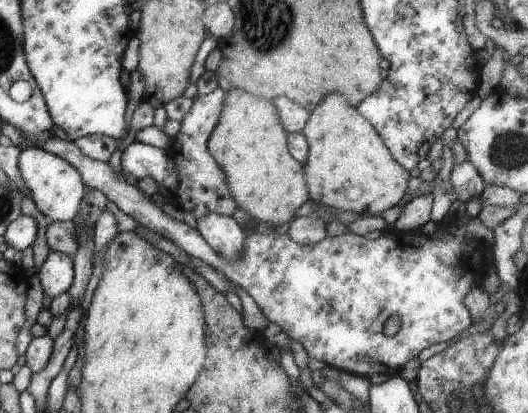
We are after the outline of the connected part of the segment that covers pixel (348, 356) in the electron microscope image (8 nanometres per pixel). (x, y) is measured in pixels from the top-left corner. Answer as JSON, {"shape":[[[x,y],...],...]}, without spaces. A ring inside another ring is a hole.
{"shape":[[[54,135],[37,148],[68,162],[78,171],[86,188],[102,192],[110,202],[114,202],[124,214],[128,214],[145,229],[166,238],[184,254],[188,253],[188,256],[204,261],[204,264],[212,266],[216,272],[221,272],[228,280],[244,288],[268,322],[275,322],[287,336],[300,343],[308,358],[322,361],[332,368],[363,377],[369,377],[370,374],[391,376],[397,374],[405,362],[416,358],[420,350],[452,339],[472,322],[468,310],[462,304],[462,298],[485,276],[486,244],[466,232],[465,224],[469,217],[457,206],[438,224],[439,229],[432,236],[421,232],[398,232],[393,228],[374,240],[342,233],[325,236],[314,244],[296,244],[288,238],[286,232],[268,235],[256,232],[244,237],[244,248],[240,256],[228,262],[216,254],[196,230],[184,222],[171,220],[144,198],[136,187],[127,183],[124,175],[115,174],[105,159],[84,156],[71,139],[62,140]],[[389,316],[396,316],[400,320],[400,328],[396,334],[385,336],[382,326]]]}

